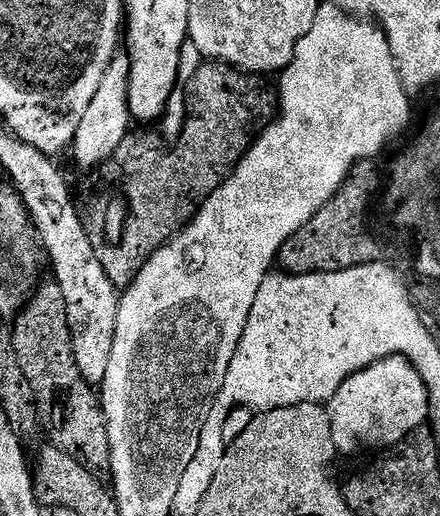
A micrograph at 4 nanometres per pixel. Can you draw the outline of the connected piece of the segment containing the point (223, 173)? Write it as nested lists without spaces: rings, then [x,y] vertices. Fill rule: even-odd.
[[[205,60],[200,64],[204,65],[198,66],[188,81],[188,118],[184,121],[180,142],[173,149],[163,149],[154,134],[132,131],[114,155],[99,166],[96,190],[92,193],[92,214],[86,217],[88,238],[98,255],[98,263],[102,263],[117,290],[127,289],[140,268],[195,217],[210,194],[232,174],[254,138],[273,116],[274,93],[264,86],[263,76],[249,75],[218,61]]]

